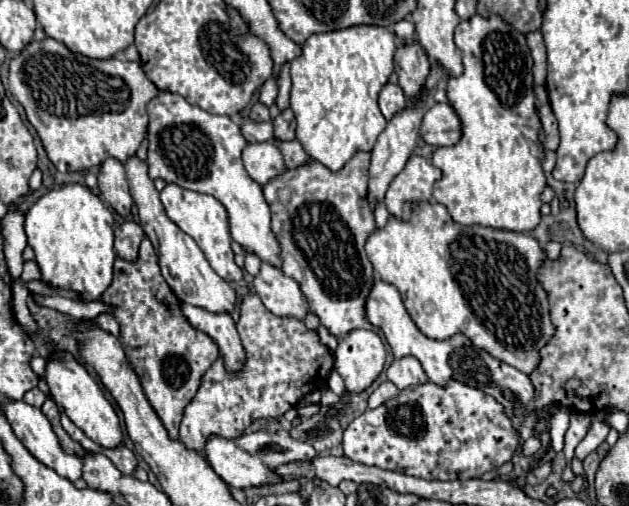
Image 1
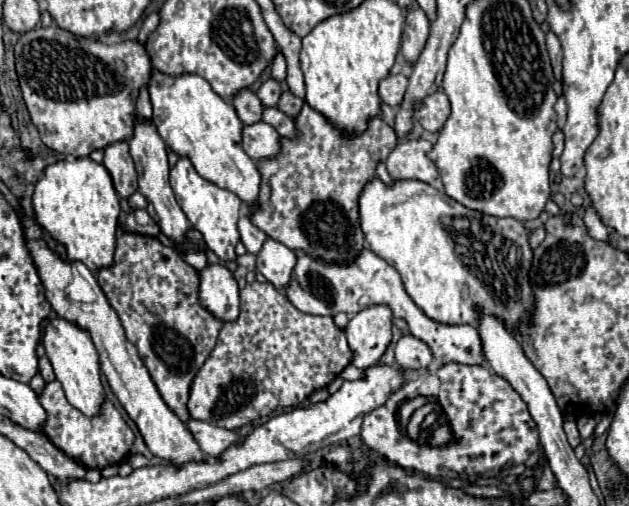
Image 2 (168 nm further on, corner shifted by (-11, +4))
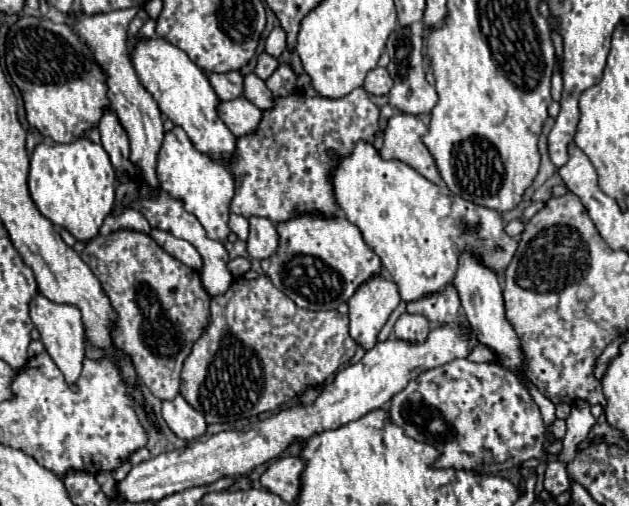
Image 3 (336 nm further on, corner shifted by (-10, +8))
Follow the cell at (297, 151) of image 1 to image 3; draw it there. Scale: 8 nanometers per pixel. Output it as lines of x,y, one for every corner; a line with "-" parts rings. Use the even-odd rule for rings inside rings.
255,74
245,76
245,96
259,110
271,110
271,102
275,102
275,96
271,94
271,90
267,90
265,82

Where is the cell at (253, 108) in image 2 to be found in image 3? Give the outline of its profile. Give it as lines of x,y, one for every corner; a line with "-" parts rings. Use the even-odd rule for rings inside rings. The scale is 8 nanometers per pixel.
239,72
227,74
207,74
213,90
221,100
235,100
243,96
243,76

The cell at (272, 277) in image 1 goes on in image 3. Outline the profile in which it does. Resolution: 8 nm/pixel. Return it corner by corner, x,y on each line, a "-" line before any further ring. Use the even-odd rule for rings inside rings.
249,218
249,240
247,240
247,252
255,260
271,258
275,250
279,248
279,232
275,230
275,224
265,218

